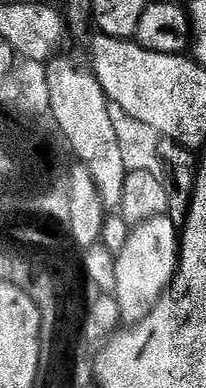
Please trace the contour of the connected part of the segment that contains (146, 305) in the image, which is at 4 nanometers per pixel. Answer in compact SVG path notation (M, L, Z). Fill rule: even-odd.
M169 216L144 220L131 229L128 244L120 248L114 259L116 288L113 295L119 302L123 323L133 324L144 320L144 316L148 316L152 308L156 308L160 296L168 289L178 271L179 257L180 230L172 224Z

